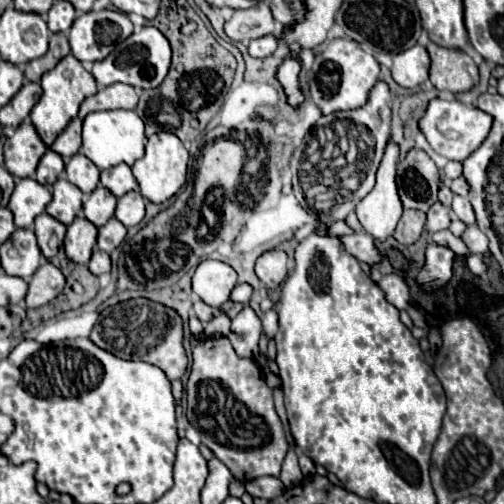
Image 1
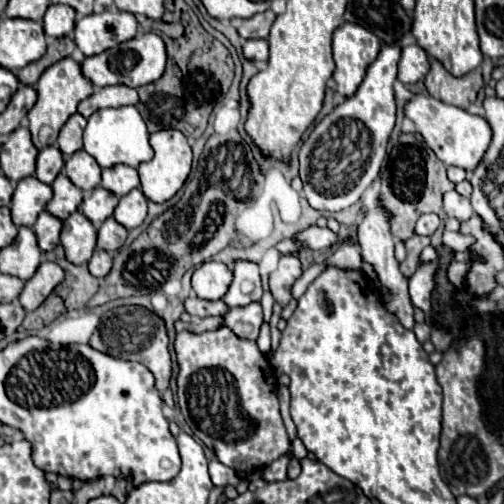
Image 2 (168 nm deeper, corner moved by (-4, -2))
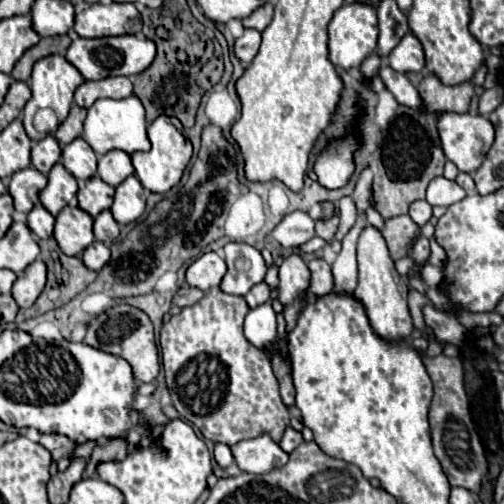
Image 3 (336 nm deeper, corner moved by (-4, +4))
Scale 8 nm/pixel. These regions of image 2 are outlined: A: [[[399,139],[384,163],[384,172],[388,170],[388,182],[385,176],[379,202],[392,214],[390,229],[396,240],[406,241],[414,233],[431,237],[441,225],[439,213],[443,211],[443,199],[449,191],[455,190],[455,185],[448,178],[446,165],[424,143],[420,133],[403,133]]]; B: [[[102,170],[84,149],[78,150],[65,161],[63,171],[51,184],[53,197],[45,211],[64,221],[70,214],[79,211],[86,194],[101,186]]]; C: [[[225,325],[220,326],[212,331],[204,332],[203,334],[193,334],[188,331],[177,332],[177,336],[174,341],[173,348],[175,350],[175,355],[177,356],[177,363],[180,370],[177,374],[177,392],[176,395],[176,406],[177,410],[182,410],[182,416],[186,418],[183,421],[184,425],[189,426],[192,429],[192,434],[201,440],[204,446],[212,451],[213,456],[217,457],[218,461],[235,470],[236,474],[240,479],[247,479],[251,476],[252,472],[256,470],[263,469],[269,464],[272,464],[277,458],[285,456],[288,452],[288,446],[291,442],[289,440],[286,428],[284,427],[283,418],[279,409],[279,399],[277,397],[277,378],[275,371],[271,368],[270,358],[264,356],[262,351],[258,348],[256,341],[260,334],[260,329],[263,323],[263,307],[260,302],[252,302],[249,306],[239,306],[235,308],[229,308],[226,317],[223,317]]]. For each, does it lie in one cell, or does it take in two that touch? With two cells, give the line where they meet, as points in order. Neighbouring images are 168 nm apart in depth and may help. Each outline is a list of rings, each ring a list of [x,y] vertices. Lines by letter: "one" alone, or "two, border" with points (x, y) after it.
A: two, border (438, 213), (425, 212), (415, 222), (415, 232)
B: two, border (63, 171), (73, 183), (84, 194)
C: two, border (224, 325), (237, 337), (255, 341)

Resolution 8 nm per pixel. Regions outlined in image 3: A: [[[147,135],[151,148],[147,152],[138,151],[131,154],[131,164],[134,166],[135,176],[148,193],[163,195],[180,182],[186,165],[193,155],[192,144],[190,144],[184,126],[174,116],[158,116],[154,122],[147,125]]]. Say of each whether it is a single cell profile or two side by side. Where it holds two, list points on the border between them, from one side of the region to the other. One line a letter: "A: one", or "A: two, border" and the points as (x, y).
A: one

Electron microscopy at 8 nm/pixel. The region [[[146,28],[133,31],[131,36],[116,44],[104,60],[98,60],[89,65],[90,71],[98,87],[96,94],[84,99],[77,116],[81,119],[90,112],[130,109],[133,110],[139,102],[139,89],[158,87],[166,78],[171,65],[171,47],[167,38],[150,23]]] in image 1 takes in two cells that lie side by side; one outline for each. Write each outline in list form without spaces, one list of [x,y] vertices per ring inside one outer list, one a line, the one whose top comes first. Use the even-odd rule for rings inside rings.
[[[146,23],[146,28],[133,31],[131,36],[122,40],[121,44],[116,44],[114,51],[110,52],[104,60],[98,60],[89,65],[97,87],[106,87],[110,84],[121,82],[129,84],[134,89],[152,89],[158,87],[166,78],[171,65],[171,47],[167,38],[150,23]]]
[[[121,82],[110,86],[99,87],[96,94],[84,99],[77,116],[81,119],[90,112],[130,109],[133,110],[139,102],[139,91],[129,84]]]

